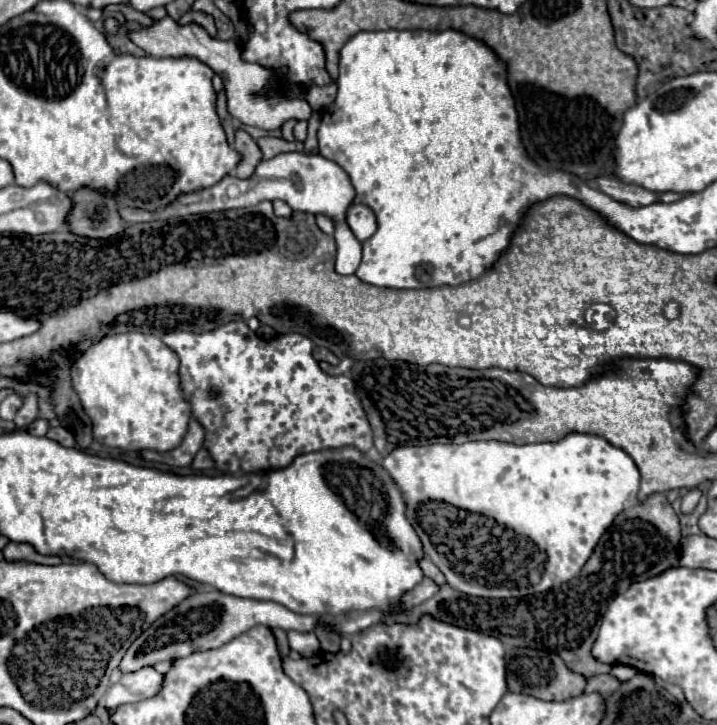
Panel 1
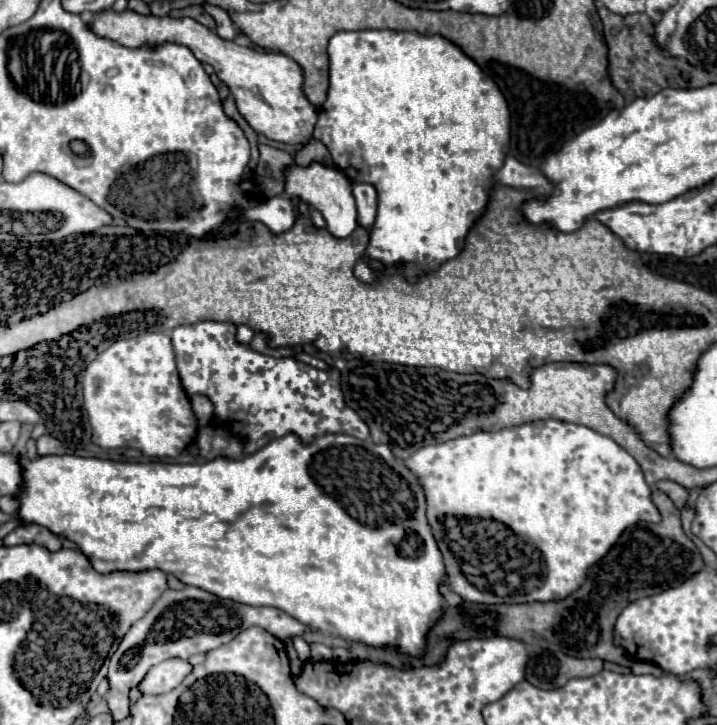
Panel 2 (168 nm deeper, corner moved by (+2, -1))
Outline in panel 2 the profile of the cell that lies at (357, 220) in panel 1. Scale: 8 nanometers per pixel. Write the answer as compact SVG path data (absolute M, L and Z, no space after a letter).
M359 183L353 185L353 197L357 203L357 223L363 229L371 229L377 215L377 193L371 185Z

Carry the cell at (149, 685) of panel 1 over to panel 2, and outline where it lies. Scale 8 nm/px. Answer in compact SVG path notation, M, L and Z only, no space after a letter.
M169 659L149 669L149 673L143 677L143 681L137 685L137 689L143 695L161 695L171 689L175 689L183 677L191 671L191 665L181 659Z

